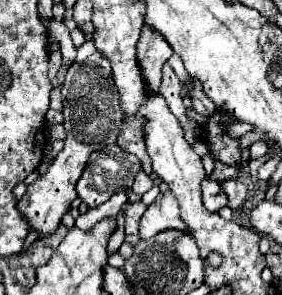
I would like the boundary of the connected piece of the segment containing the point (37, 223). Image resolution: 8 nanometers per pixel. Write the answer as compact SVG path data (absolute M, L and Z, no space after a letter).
M95 50L85 62L73 64L67 70L67 76L61 88L61 100L63 100L63 116L65 116L63 120L65 146L53 158L53 162L49 164L49 170L41 178L37 178L31 186L27 186L25 196L19 200L19 210L27 216L31 228L35 228L41 236L53 234L53 230L57 230L63 214L77 198L75 184L83 174L89 162L89 156L95 150L105 150L107 146L117 144L121 128L127 120L127 114L121 108L119 90L115 88L115 82L113 82L111 64L99 50Z

